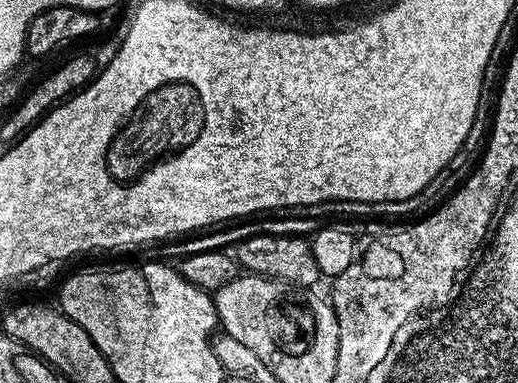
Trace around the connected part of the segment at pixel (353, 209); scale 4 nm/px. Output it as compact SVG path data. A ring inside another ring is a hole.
M493 60L488 62L486 72L483 76L482 92L480 93L480 104L476 109L475 122L471 126L470 134L467 140L463 142L462 148L450 160L442 172L438 172L430 184L426 184L426 188L420 193L416 193L414 197L408 197L406 200L400 201L322 201L318 204L296 204L282 205L281 208L274 209L275 214L296 214L296 210L304 210L304 214L312 214L312 217L317 217L321 221L329 219L328 216L406 216L405 218L419 215L420 213L433 210L441 203L447 201L449 195L453 193L468 178L476 167L476 163L480 161L480 157L484 152L486 139L490 128L489 118L491 117L492 102L491 98L498 86L498 79L502 74L502 66L499 61ZM492 94L492 95L491 95ZM412 214L412 215L410 215Z

